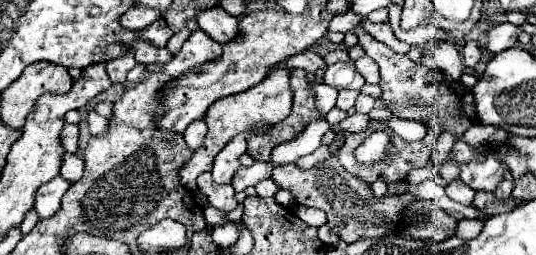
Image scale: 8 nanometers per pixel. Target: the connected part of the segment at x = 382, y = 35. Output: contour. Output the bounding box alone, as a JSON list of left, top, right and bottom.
[361,18,409,54]

